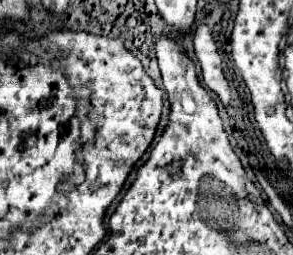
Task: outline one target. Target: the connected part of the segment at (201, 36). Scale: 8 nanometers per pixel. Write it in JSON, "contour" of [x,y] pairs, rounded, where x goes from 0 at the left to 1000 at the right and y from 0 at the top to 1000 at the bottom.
{"contour":[[[679,98],[666,114],[659,176],[666,176],[666,216],[679,231],[679,255],[686,255],[686,286],[693,286],[700,333],[754,388],[761,412],[775,412],[782,380],[788,380],[788,357],[782,357],[775,310],[761,294],[754,224],[741,208],[734,161],[727,161],[720,122],[713,122],[706,98]]]}

